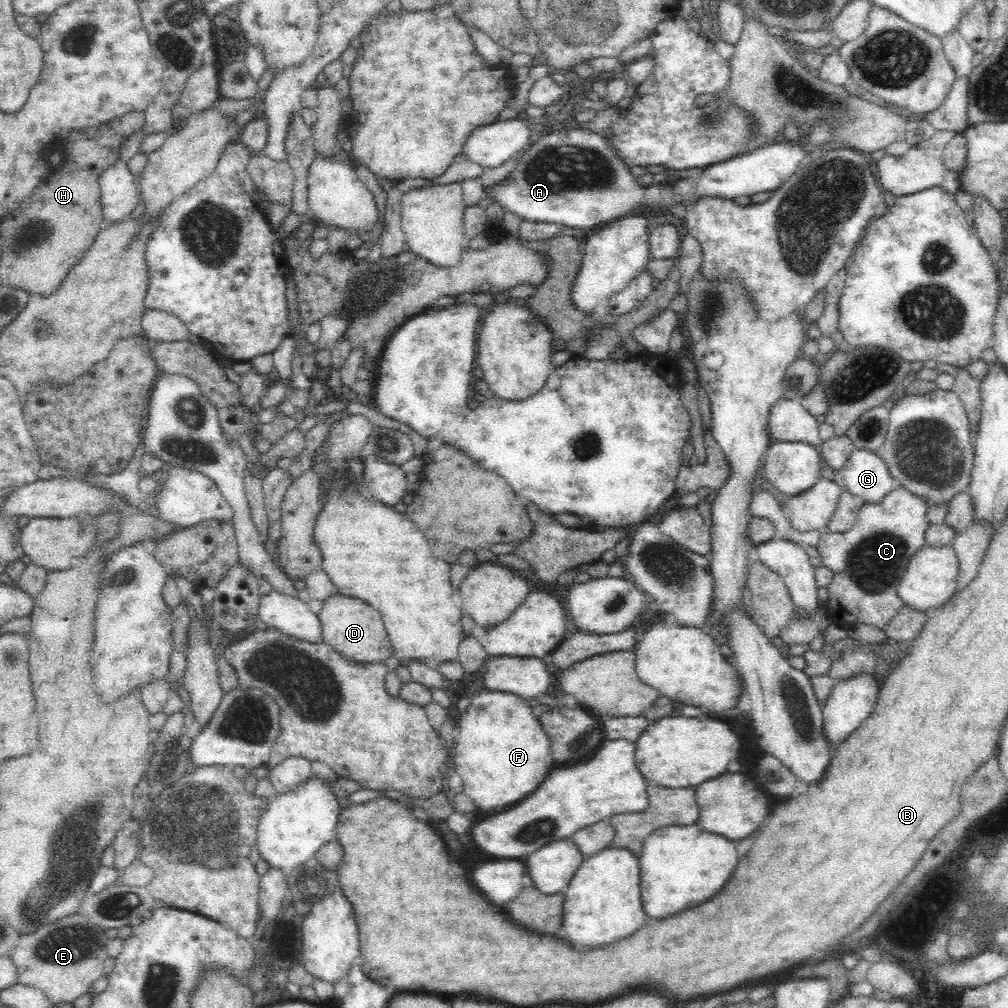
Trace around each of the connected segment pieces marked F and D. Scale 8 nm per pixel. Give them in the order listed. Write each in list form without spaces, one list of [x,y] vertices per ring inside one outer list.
[[[506,692],[476,694],[458,720],[455,746],[451,750],[449,759],[462,779],[462,797],[473,800],[474,804],[484,812],[502,812],[508,806],[524,800],[544,782],[552,768],[552,764],[550,766],[546,764],[546,760],[551,760],[548,758],[551,752],[550,742],[538,717],[534,716],[533,708],[516,694],[506,694]]]
[[[340,594],[328,598],[318,614],[318,619],[323,642],[356,663],[384,663],[394,654],[394,645],[390,642],[380,612],[360,598],[348,598]]]

